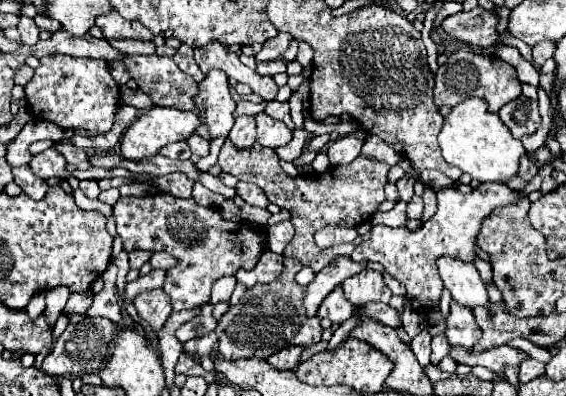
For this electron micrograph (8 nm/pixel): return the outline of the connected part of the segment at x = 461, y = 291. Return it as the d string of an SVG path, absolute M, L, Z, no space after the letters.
M439 257L437 259L439 275L445 287L451 291L453 299L465 307L477 307L489 303L485 283L481 281L473 263L465 263L457 257Z

